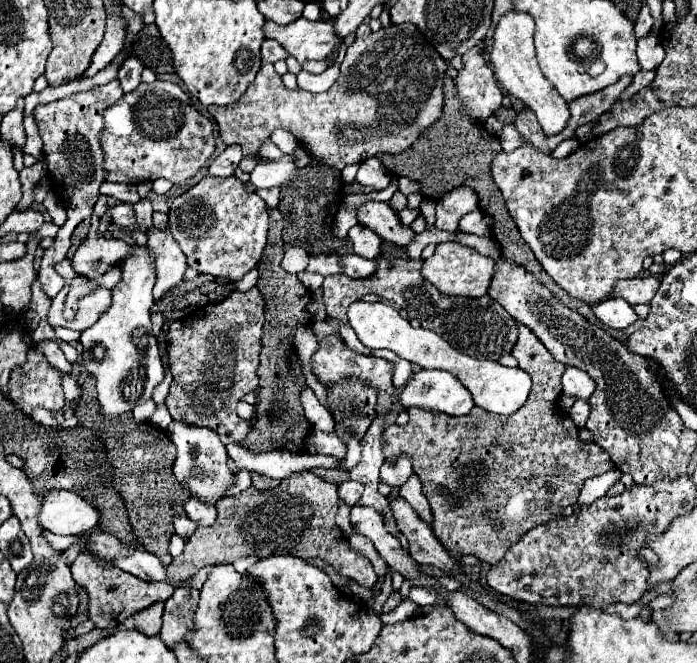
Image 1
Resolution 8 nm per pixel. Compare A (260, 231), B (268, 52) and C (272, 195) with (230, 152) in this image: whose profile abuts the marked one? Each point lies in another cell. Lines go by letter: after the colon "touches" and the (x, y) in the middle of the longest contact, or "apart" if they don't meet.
A: touches (220, 176)
B: apart
C: apart

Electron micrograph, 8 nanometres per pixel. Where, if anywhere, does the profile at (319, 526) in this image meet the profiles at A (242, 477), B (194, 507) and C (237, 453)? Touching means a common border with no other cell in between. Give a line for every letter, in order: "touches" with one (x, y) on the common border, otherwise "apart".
A: touches (240, 492)
B: touches (213, 523)
C: touches (293, 473)

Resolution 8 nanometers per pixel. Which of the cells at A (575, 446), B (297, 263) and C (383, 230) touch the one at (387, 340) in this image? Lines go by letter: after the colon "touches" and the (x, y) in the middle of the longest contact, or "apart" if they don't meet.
A: touches (523, 403)
B: apart
C: apart

